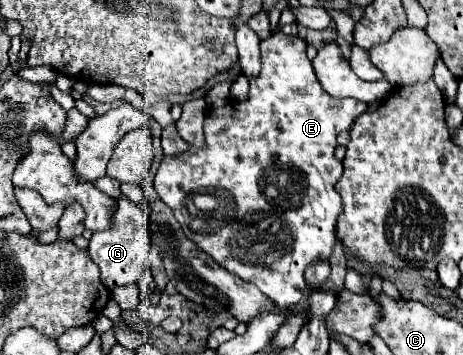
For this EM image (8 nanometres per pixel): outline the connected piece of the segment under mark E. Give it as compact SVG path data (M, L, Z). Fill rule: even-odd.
M282 31L280 33L274 33L272 37L260 41L260 51L262 51L262 59L264 59L264 67L262 67L262 73L260 77L252 79L250 81L250 95L246 101L242 103L228 103L224 105L222 109L212 109L204 121L204 135L206 135L206 147L204 149L198 149L198 147L190 147L190 151L186 153L180 153L180 155L174 155L174 157L164 157L158 171L156 171L156 177L154 177L154 187L156 187L156 193L158 197L172 209L174 217L178 219L180 227L184 229L186 237L192 239L206 255L210 255L218 265L222 265L226 271L238 275L240 279L244 281L250 281L254 283L266 297L270 297L274 303L276 303L276 309L278 311L284 311L284 309L292 309L292 305L296 305L304 295L306 295L306 281L304 281L304 271L308 265L312 265L316 259L328 259L330 253L332 253L332 247L336 243L336 235L334 235L334 227L336 227L336 221L338 221L338 215L340 215L340 195L336 193L334 189L334 183L340 179L342 175L342 163L334 157L334 149L336 149L336 137L338 133L342 131L350 131L352 123L368 109L366 103L362 101L356 101L356 99L336 99L332 95L328 95L316 73L314 73L314 67L312 67L312 61L306 57L306 43L300 39L300 37L290 37L290 35L284 35ZM278 171L286 171L286 189L280 189L280 201L276 203L270 203L264 195L264 187L274 181L276 173ZM206 191L220 191L220 193L230 193L230 195L238 195L238 213L236 219L246 219L246 221L228 221L228 223L220 223L222 217L218 217L220 211L212 211L212 213L206 213L206 211L200 211L196 205L194 205L194 195L200 195L200 193L206 193Z

